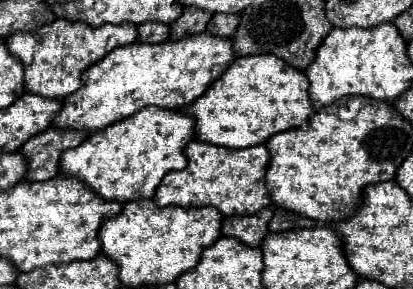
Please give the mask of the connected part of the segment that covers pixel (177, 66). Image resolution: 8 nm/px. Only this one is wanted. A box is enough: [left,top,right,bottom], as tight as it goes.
[55,32,237,130]

